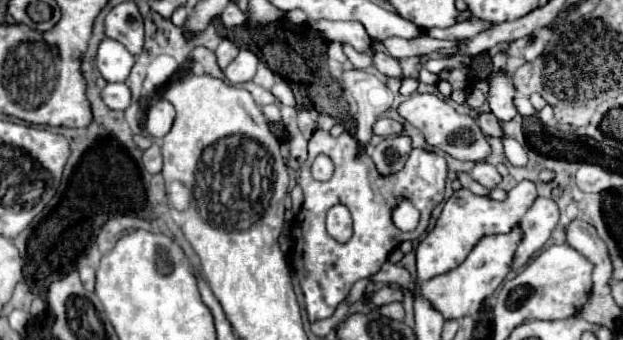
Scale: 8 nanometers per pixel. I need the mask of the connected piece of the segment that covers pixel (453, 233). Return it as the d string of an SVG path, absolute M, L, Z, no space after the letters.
M530 179L520 181L512 191L508 191L506 201L494 201L490 197L478 197L478 195L470 193L468 189L454 193L446 201L446 205L444 205L444 209L436 221L436 227L426 235L426 239L416 249L418 281L426 283L428 279L434 279L436 275L444 275L444 273L456 269L484 235L508 233L512 229L512 225L516 225L518 219L536 201L536 197L538 197L536 183Z

